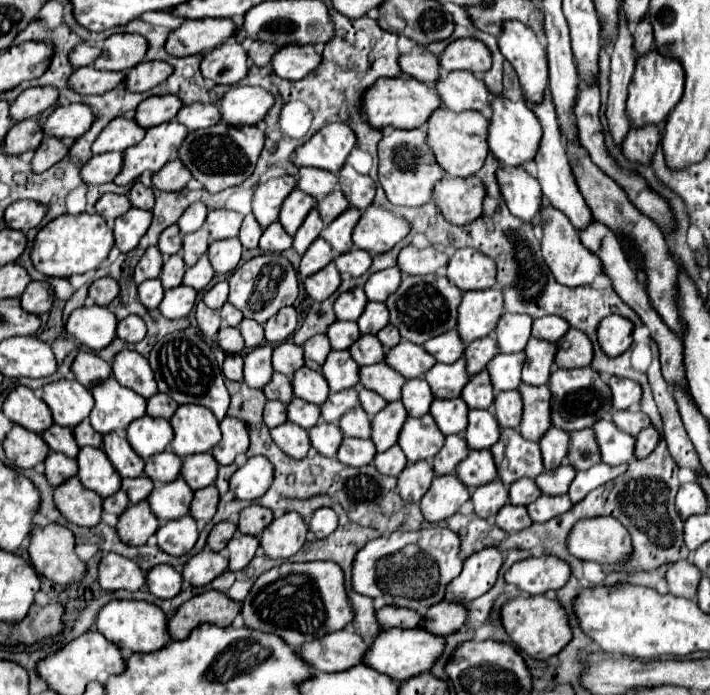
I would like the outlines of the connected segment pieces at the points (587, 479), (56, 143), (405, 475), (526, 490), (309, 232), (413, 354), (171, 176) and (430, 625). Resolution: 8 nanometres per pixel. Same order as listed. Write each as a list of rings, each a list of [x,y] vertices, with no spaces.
[[[595,464],[593,468],[585,470],[585,472],[579,472],[569,488],[569,498],[573,500],[573,504],[581,502],[591,490],[615,480],[617,476],[625,474],[627,472],[627,464],[621,464],[621,466],[609,466],[609,464]]]
[[[45,136],[45,140],[41,142],[41,146],[35,152],[35,158],[31,162],[33,172],[45,172],[47,168],[55,166],[57,162],[61,162],[65,156],[69,154],[69,146],[65,146],[63,140],[55,138],[55,136]]]
[[[421,460],[415,464],[407,464],[407,468],[399,474],[399,484],[397,484],[401,498],[405,502],[419,502],[429,490],[433,478],[435,472],[429,462]]]
[[[517,480],[517,484],[511,486],[509,492],[509,502],[511,504],[521,504],[521,506],[529,506],[531,502],[535,502],[541,496],[539,486],[535,484],[535,480]]]
[[[313,208],[309,212],[309,216],[305,218],[305,222],[301,224],[301,228],[297,230],[297,234],[293,236],[293,248],[295,248],[295,252],[297,254],[305,254],[307,248],[311,246],[311,242],[315,238],[319,238],[321,230],[323,230],[323,220],[319,216],[319,210]]]
[[[401,340],[387,352],[385,362],[405,378],[421,378],[437,360],[423,346]]]
[[[171,160],[159,172],[153,174],[153,186],[165,192],[183,190],[189,180],[191,180],[191,172],[185,168],[181,160]]]
[[[443,600],[425,614],[421,626],[433,634],[447,636],[461,630],[465,622],[467,622],[467,608],[463,604],[453,604]]]

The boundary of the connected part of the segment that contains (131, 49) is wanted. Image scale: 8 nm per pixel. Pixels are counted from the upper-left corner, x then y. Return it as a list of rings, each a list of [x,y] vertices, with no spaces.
[[[113,34],[103,44],[103,54],[95,60],[97,70],[129,72],[145,60],[147,40],[141,34]]]

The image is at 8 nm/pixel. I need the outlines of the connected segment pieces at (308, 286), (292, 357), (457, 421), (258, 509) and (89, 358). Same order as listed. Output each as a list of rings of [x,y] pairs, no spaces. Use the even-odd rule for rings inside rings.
[[[333,262],[329,264],[329,268],[323,268],[321,272],[317,272],[317,276],[309,276],[309,280],[303,282],[307,294],[315,302],[323,302],[325,298],[329,298],[339,288],[339,284],[341,284],[341,276]]]
[[[291,340],[275,346],[275,350],[273,350],[275,372],[281,372],[285,376],[293,376],[293,372],[297,372],[303,364],[305,362],[303,362],[303,348],[301,346],[293,344]]]
[[[463,398],[433,400],[433,404],[431,404],[431,414],[445,436],[465,432],[467,412],[469,412],[469,406],[465,404]]]
[[[253,504],[253,506],[245,508],[239,516],[239,532],[259,536],[263,532],[263,528],[267,528],[271,522],[273,522],[273,510]]]
[[[79,352],[79,356],[73,362],[73,372],[75,372],[75,380],[81,382],[85,388],[93,388],[95,384],[107,380],[113,374],[111,364],[101,360],[93,352]]]

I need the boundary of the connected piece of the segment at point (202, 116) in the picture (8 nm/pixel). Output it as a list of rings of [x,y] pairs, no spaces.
[[[189,104],[183,106],[181,112],[177,114],[177,122],[185,124],[191,132],[199,130],[199,128],[209,128],[213,124],[221,122],[221,112],[215,104]]]

